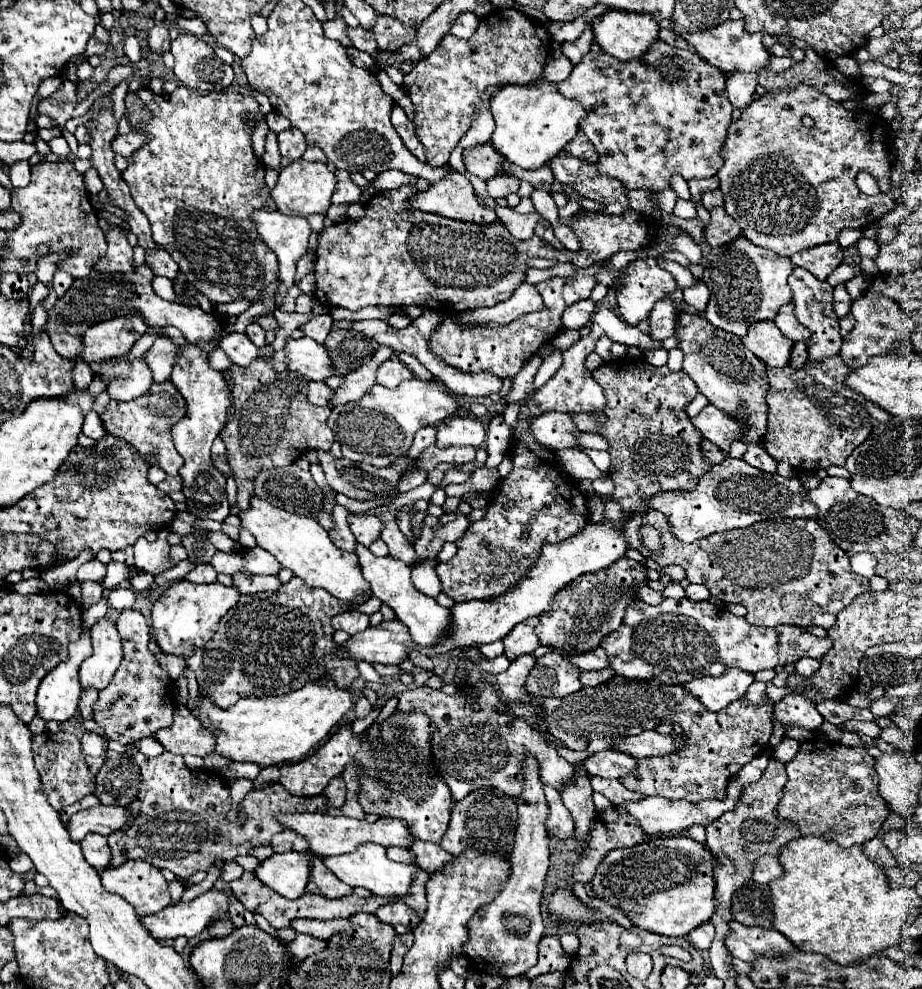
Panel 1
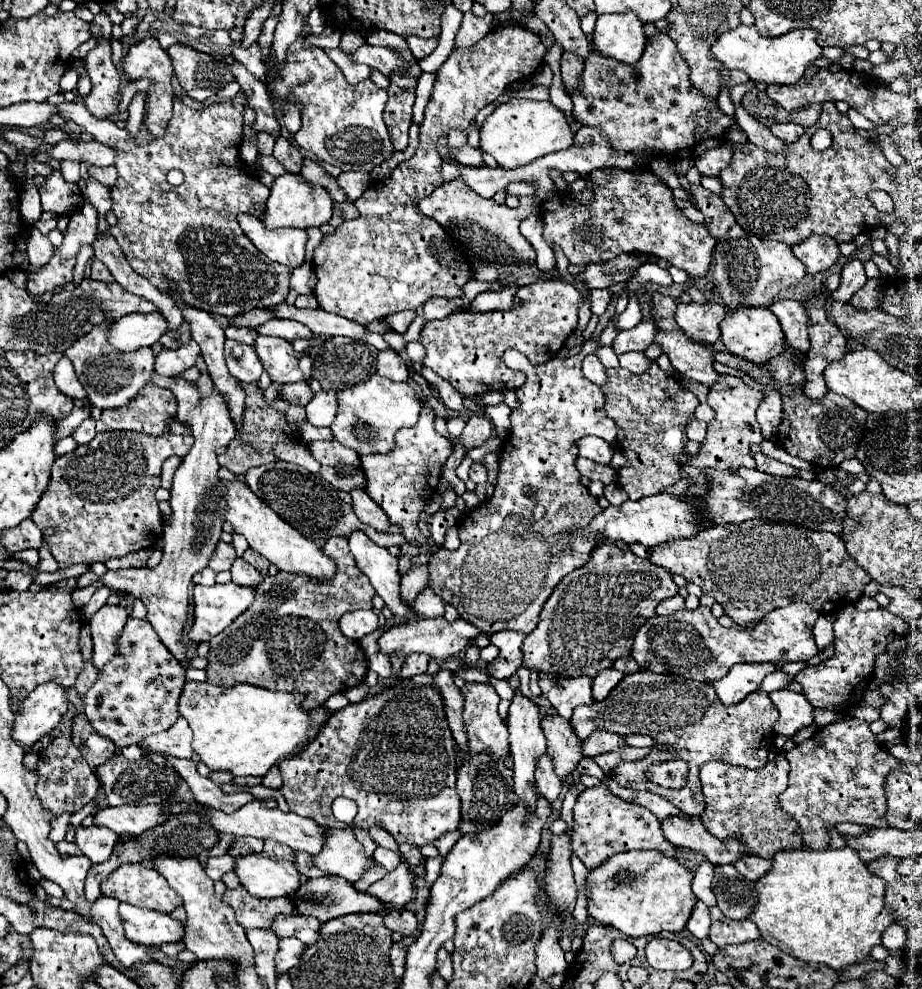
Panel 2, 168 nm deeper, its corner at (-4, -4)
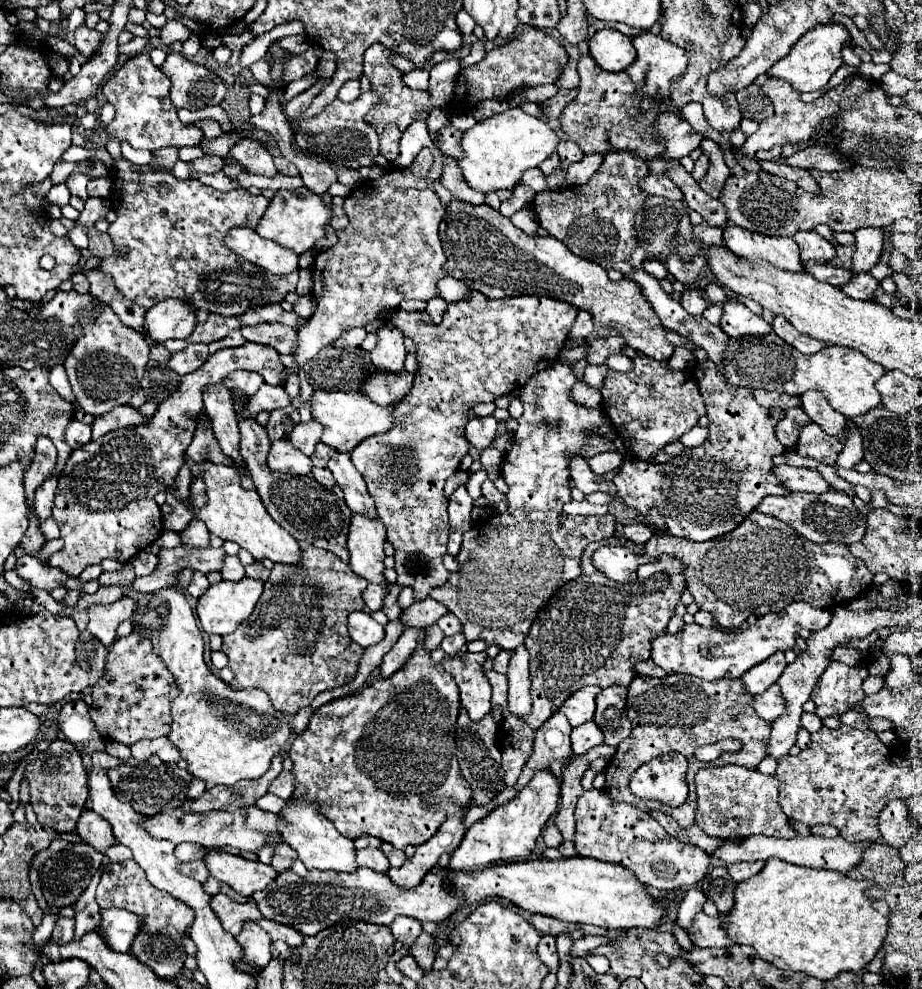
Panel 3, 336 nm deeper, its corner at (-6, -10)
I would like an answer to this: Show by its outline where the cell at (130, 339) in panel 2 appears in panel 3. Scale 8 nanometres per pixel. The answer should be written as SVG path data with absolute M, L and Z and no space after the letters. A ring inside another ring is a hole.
M169 298L145 314L145 338L151 342L165 342L169 338L187 338L197 324L197 310L187 300Z

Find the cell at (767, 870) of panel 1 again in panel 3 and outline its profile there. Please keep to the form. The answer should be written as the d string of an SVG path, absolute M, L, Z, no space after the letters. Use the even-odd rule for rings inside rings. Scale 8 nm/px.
M735 862L735 864L727 864L727 872L735 882L747 880L753 874L763 870L763 862Z

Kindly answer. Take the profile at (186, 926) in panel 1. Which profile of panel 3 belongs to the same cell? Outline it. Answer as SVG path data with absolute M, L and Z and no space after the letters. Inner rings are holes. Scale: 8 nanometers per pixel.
M121 908L101 910L103 940L115 952L129 952L133 944L133 936L137 936L139 928L141 928L141 920L137 920L137 916L133 916L131 912L125 912Z

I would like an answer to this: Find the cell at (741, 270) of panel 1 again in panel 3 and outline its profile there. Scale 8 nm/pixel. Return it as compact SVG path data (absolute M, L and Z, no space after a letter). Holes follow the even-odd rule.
M729 224L723 232L725 246L741 256L743 260L759 260L765 258L775 268L785 268L789 272L803 270L799 248L791 238L777 238L777 236L763 236L759 232L749 232L735 224Z

